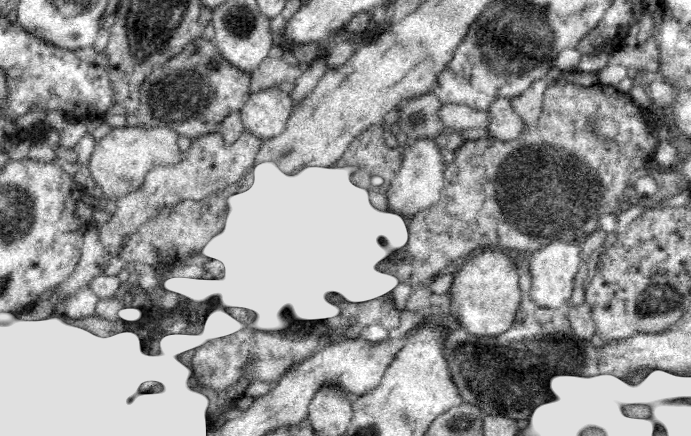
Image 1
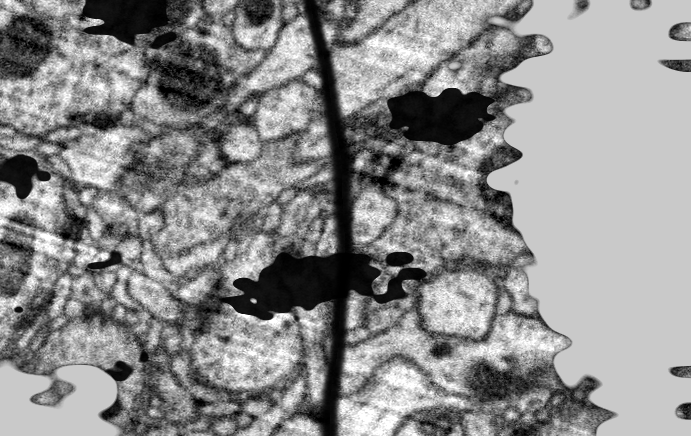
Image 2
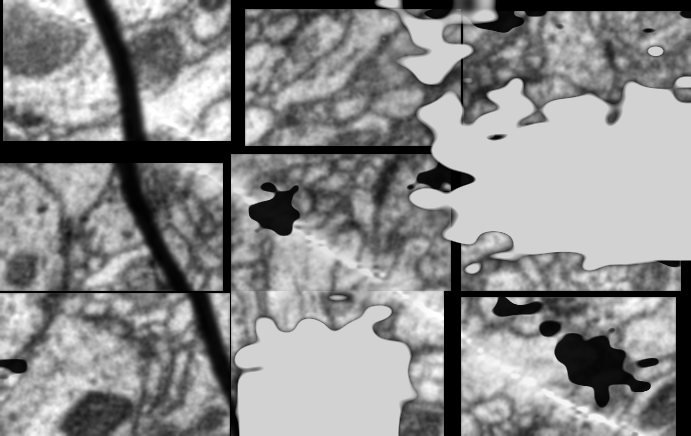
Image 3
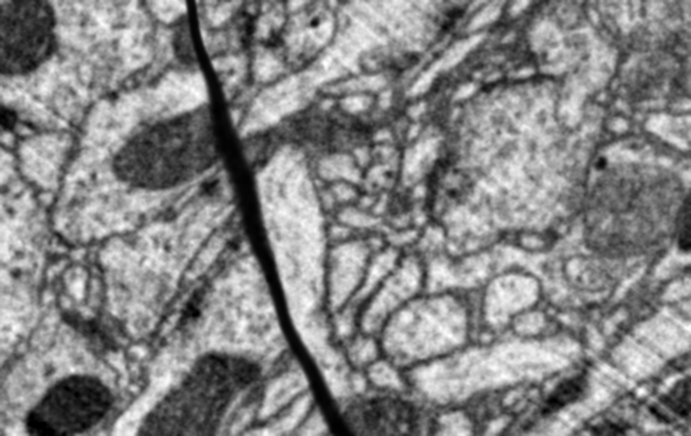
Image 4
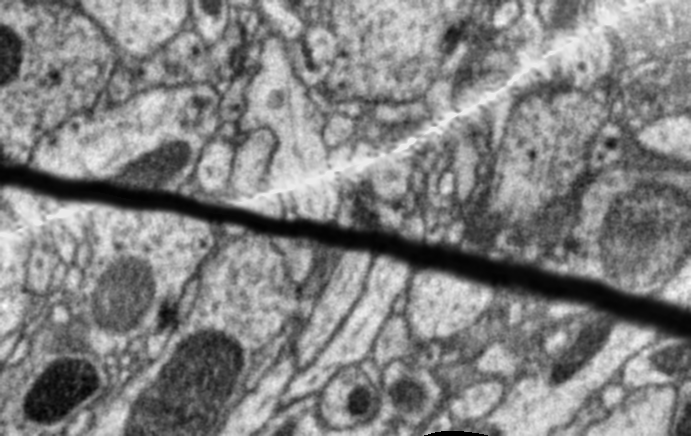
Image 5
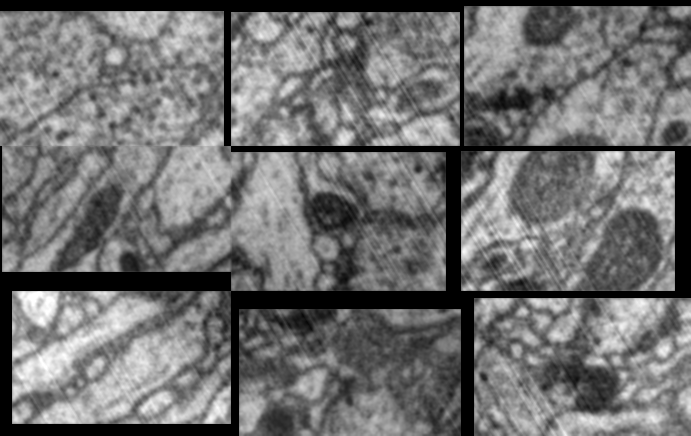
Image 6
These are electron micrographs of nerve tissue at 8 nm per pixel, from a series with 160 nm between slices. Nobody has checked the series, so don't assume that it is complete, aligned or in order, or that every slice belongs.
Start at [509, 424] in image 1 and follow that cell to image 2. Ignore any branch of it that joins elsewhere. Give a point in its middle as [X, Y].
[480, 427]

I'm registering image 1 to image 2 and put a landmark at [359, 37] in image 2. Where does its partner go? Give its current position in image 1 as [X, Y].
[373, 36]

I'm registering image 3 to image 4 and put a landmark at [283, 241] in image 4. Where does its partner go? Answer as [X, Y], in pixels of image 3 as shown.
[284, 252]

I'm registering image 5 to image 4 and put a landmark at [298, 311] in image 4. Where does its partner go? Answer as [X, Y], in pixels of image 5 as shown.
[329, 279]

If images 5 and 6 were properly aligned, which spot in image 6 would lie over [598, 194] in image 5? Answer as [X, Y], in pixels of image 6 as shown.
[371, 338]

